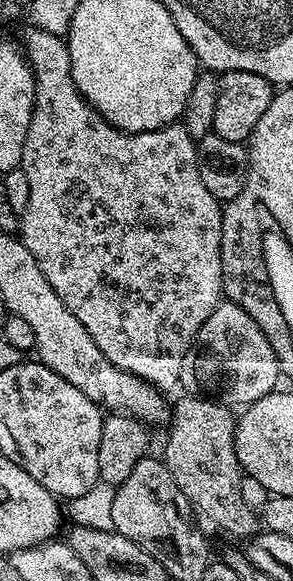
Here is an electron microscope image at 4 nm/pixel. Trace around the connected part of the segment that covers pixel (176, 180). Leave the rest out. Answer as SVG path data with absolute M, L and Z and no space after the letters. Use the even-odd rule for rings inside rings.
M28 25L26 29L27 31L23 34L23 42L21 41L21 49L27 59L27 63L31 66L31 71L35 74L35 103L33 104L33 116L29 120L29 136L25 136L23 164L21 167L25 172L26 178L29 179L29 204L25 204L25 212L21 216L21 237L23 243L25 244L25 248L29 248L29 252L33 252L33 260L37 260L41 272L45 272L45 280L49 280L49 284L53 284L53 292L57 292L57 296L61 296L65 308L69 308L69 312L73 312L73 316L77 316L77 320L81 320L81 324L85 324L85 332L89 332L89 336L93 336L93 344L97 344L97 348L101 348L101 352L105 352L105 360L117 364L117 368L121 368L141 380L153 384L158 390L170 392L170 390L178 384L179 377L181 377L182 374L184 377L185 363L192 353L195 337L201 328L201 324L205 324L205 320L209 320L211 313L219 307L220 302L224 301L225 298L223 292L223 273L221 272L221 220L223 219L223 206L213 196L213 192L209 192L209 188L205 188L205 183L201 181L201 172L197 172L197 152L199 151L199 147L196 139L189 136L189 132L183 125L172 124L163 130L137 132L136 134L127 134L124 130L118 130L113 123L106 122L105 119L97 113L94 106L83 97L79 89L75 87L73 72L71 71L71 61L69 60L69 48L67 47L66 41L58 34L45 32L41 28L37 28L33 25Z

